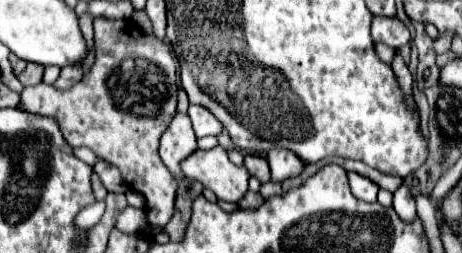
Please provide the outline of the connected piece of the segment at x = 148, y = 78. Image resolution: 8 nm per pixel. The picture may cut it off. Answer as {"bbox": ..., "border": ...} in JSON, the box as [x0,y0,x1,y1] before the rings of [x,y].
{"bbox":[20,18,178,228],"border":[[[108,18],[94,20],[94,48],[96,48],[96,62],[88,72],[88,76],[84,76],[84,80],[80,80],[68,90],[58,90],[42,82],[38,86],[24,88],[20,100],[28,112],[58,120],[62,136],[72,148],[86,146],[98,158],[116,166],[126,186],[144,194],[148,224],[164,228],[174,212],[174,198],[176,198],[176,184],[178,184],[178,180],[172,178],[172,174],[164,168],[158,156],[160,136],[172,122],[174,106],[178,102],[174,50],[170,44],[156,38],[154,34],[142,32],[138,24],[134,24],[132,20],[108,20]]]}

